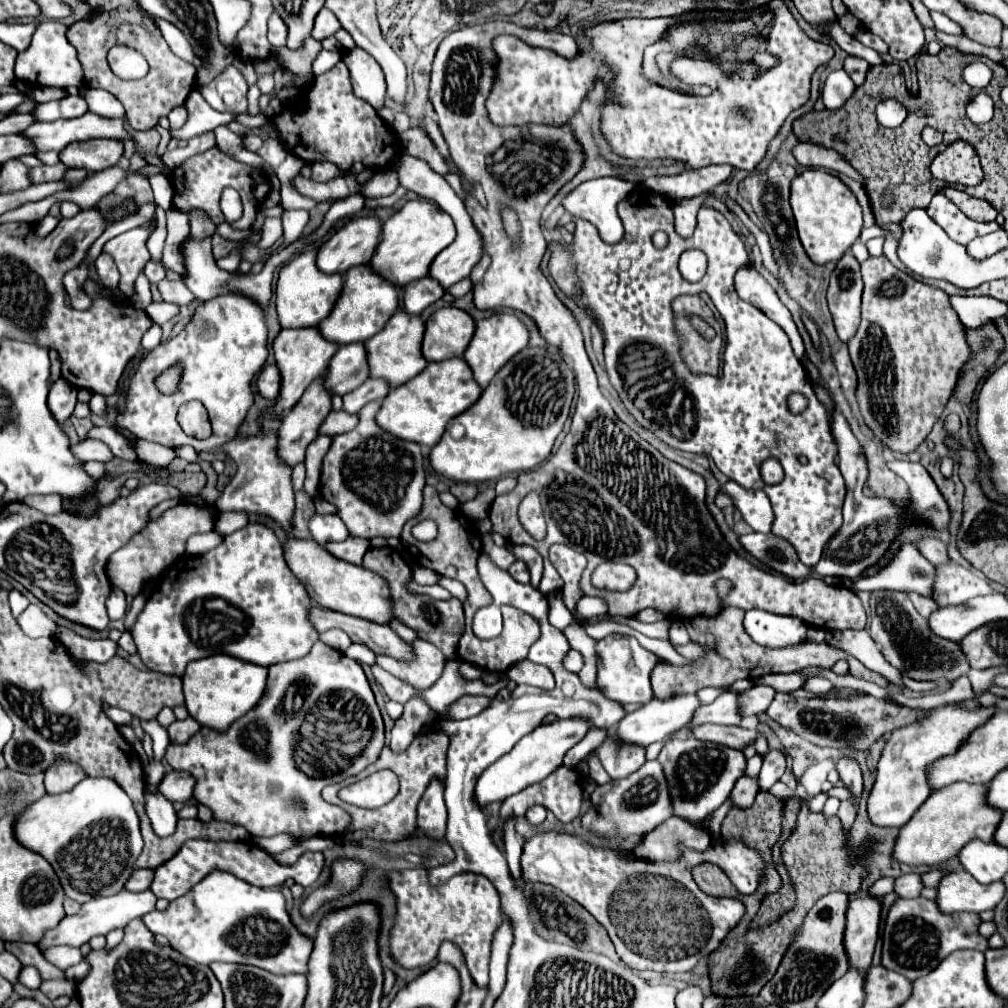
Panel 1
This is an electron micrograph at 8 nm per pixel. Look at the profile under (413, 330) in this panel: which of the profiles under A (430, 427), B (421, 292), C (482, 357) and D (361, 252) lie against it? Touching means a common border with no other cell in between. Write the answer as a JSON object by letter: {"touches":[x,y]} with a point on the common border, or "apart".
{"A":{"touches":[410,379]},"B":{"touches":[409,312]},"C":"apart","D":"apart"}

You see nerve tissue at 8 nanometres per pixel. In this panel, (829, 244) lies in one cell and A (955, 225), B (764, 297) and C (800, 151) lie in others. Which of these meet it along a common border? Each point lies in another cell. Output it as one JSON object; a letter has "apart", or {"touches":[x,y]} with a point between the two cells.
{"A":"apart","B":"apart","C":{"touches":[821,168]}}

